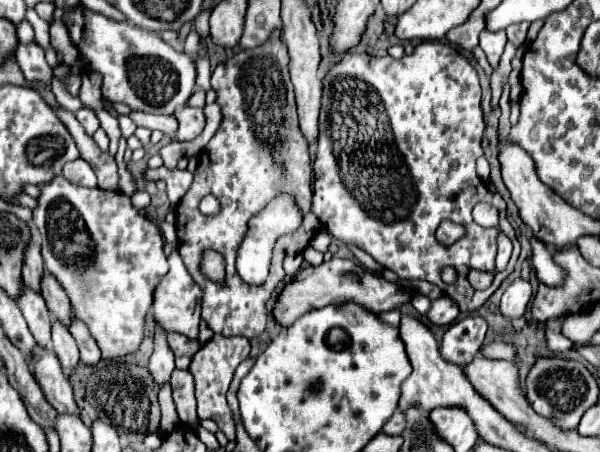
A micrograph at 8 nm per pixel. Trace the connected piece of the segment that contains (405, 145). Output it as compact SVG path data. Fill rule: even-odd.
M423 41L415 47L415 51L411 55L405 55L403 59L393 59L389 55L385 57L371 57L369 53L363 53L363 55L351 55L349 59L343 59L339 61L331 73L323 79L323 105L321 105L321 115L319 115L319 145L317 145L317 159L315 159L315 185L313 185L313 203L311 203L311 211L319 217L319 221L323 223L323 227L329 231L329 235L341 243L351 243L351 245L357 245L359 249L363 249L365 253L369 253L379 265L395 271L401 279L425 279L433 285L437 285L445 295L449 295L457 305L459 305L459 311L461 313L471 313L471 311L477 311L497 289L499 285L503 283L503 279L513 273L513 267L515 267L515 261L519 257L519 243L517 243L517 237L515 237L515 231L513 227L509 225L507 217L505 217L505 201L501 199L501 195L495 195L487 189L487 183L481 181L475 173L475 161L483 155L483 149L481 149L481 137L483 137L483 131L485 131L485 121L483 121L483 111L481 111L481 87L479 87L479 77L477 77L477 71L475 67L469 63L469 59L465 55L461 55L457 49L453 49L451 45L447 43L441 43L441 41ZM479 201L487 201L491 203L493 207L499 209L499 227L495 229L485 229L481 225L477 225L471 217L471 211L473 207L479 203ZM443 219L451 219L459 225L465 227L465 237L461 237L459 241L455 241L453 245L445 247L441 245L437 239L435 239L435 231L439 227L439 223ZM503 231L511 241L513 241L513 255L509 259L509 265L495 273L493 277L493 283L489 285L489 289L473 289L471 283L467 281L467 275L471 269L479 269L479 271L495 271L495 255L497 255L497 233ZM443 267L453 267L457 271L457 281L447 285L443 279L441 279L441 269Z

